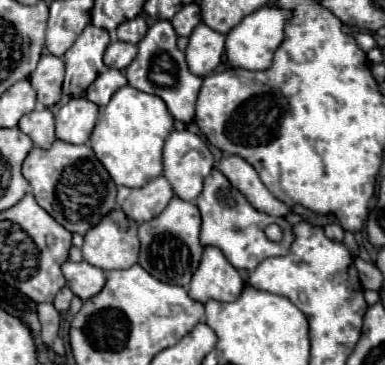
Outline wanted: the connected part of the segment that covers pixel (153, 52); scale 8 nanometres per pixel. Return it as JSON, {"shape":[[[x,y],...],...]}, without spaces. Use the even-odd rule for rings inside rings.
{"shape":[[[168,20],[154,22],[148,28],[148,34],[138,44],[138,56],[126,68],[126,78],[128,78],[130,86],[134,86],[134,88],[138,88],[142,92],[160,96],[166,102],[170,114],[176,120],[188,124],[188,122],[194,120],[194,106],[196,106],[198,90],[202,86],[202,78],[194,76],[188,70],[184,52],[178,50],[176,40],[178,40],[178,36],[176,36],[176,32],[174,32],[174,28],[172,28],[172,24]]]}

